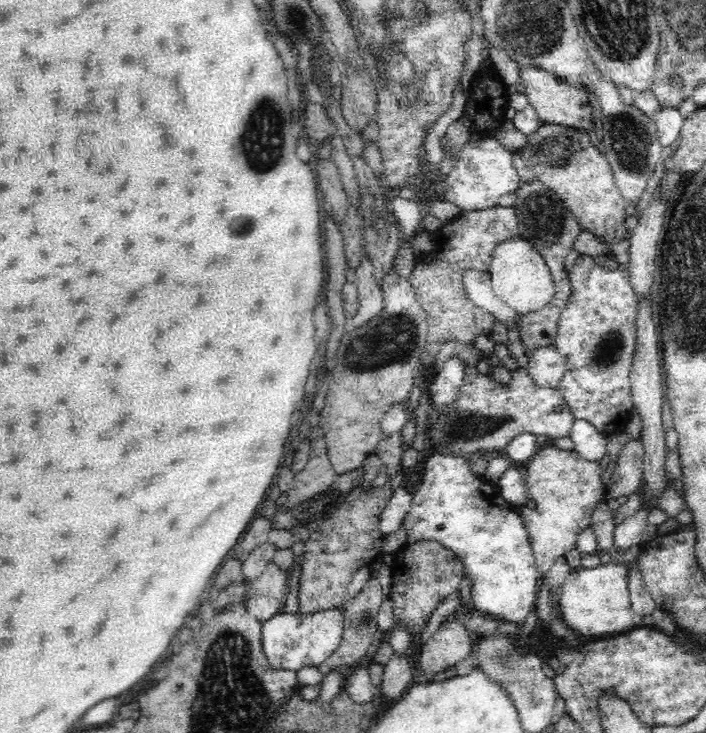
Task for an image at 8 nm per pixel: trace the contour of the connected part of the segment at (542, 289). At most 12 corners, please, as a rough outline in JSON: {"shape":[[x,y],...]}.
{"shape":[[520,234],[496,246],[496,298],[520,316],[556,296],[550,266]]}

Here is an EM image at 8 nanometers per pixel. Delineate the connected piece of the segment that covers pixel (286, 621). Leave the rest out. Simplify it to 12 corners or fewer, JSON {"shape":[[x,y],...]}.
{"shape":[[344,610],[278,614],[262,648],[278,670],[320,666],[340,646]]}

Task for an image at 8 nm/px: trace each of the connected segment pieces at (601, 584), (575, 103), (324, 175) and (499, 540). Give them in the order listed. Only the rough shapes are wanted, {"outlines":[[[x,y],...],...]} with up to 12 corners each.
{"outlines":[[[624,562],[572,570],[562,612],[588,640],[640,626]],[[536,66],[522,92],[542,122],[594,130],[590,94]],[[320,158],[318,190],[336,224],[348,216],[348,194],[338,166]],[[430,454],[402,520],[454,550],[470,600],[524,624],[542,578],[520,508]]]}

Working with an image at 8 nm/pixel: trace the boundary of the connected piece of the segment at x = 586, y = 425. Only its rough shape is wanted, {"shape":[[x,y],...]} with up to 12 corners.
{"shape":[[576,420],[574,450],[592,462],[606,454],[608,438],[590,422]]}

